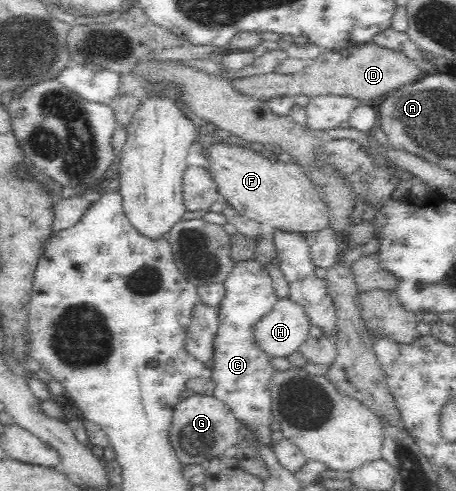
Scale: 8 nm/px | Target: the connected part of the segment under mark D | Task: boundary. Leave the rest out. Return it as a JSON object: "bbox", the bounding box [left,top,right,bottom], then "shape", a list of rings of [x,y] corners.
{"bbox":[232,42,427,103],"shape":[[[374,42],[362,45],[352,45],[350,48],[322,50],[321,53],[296,74],[280,74],[276,71],[261,74],[258,76],[249,76],[248,78],[232,79],[232,87],[240,93],[248,94],[261,101],[270,101],[278,96],[296,97],[303,94],[309,97],[322,95],[349,96],[362,99],[366,103],[378,101],[388,92],[402,87],[405,84],[418,80],[427,71],[415,63],[413,60],[406,58],[404,54],[388,50],[376,45]]]}

